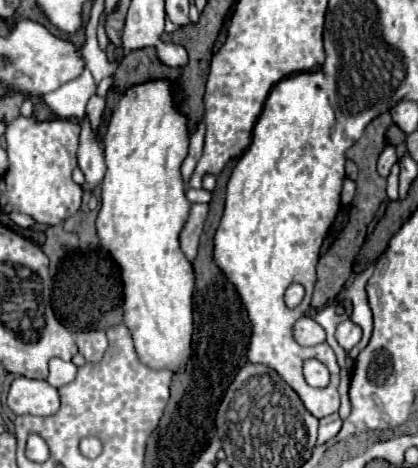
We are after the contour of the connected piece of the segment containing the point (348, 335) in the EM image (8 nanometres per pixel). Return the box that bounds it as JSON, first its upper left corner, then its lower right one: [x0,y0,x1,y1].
[336,320,362,352]

